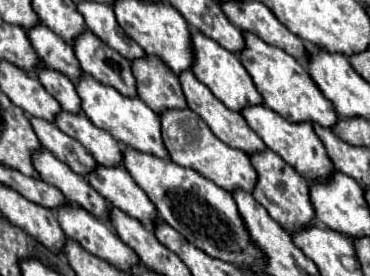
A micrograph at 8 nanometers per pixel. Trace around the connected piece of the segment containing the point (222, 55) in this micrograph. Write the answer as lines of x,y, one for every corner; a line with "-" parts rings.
195,32
193,34
193,50
195,50
195,66
193,66
193,74
233,112
241,112
247,106
257,106
263,104
261,94
257,92
249,72
245,70
245,66
241,64
241,60
225,50
223,46
219,46
215,40
207,38
205,34

